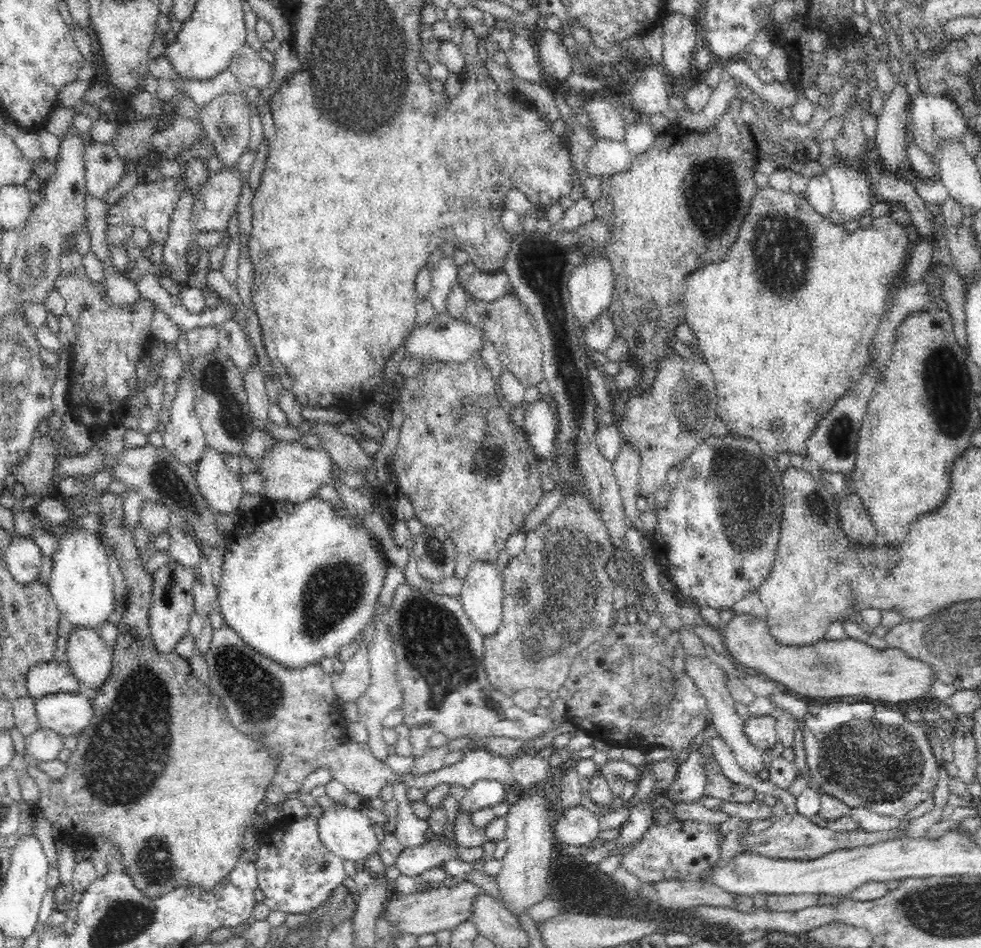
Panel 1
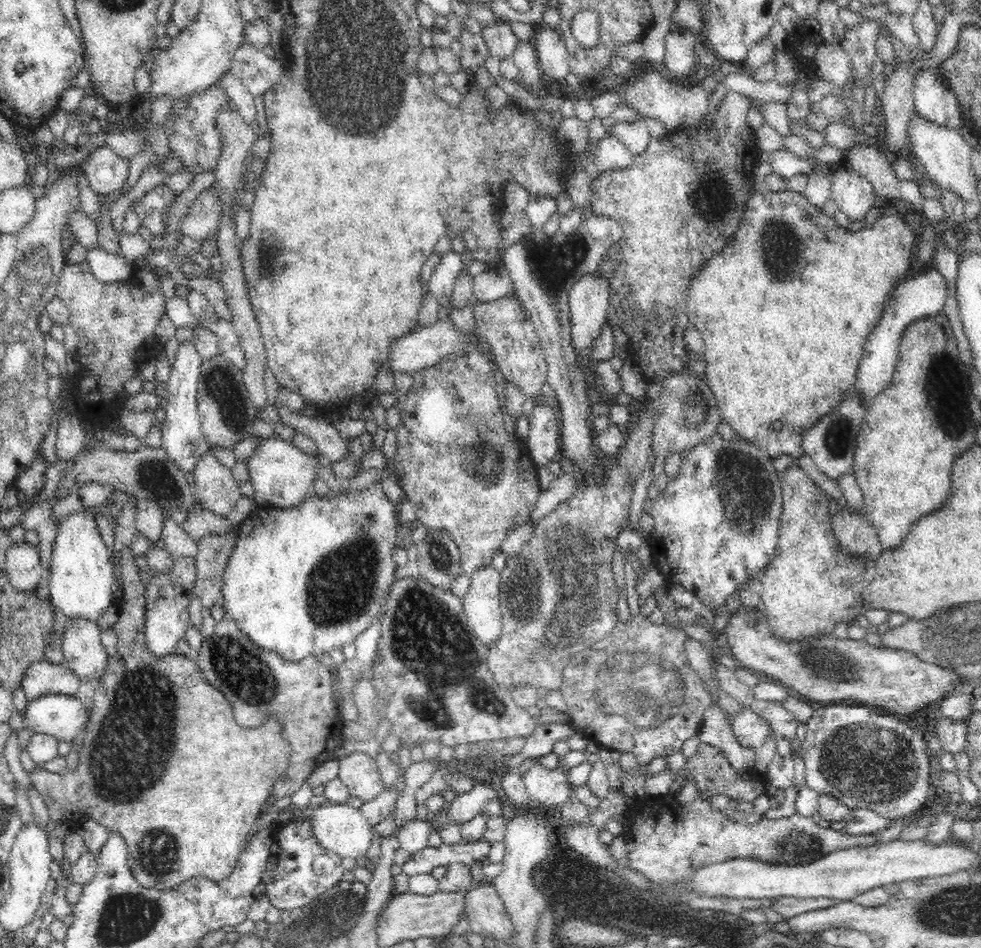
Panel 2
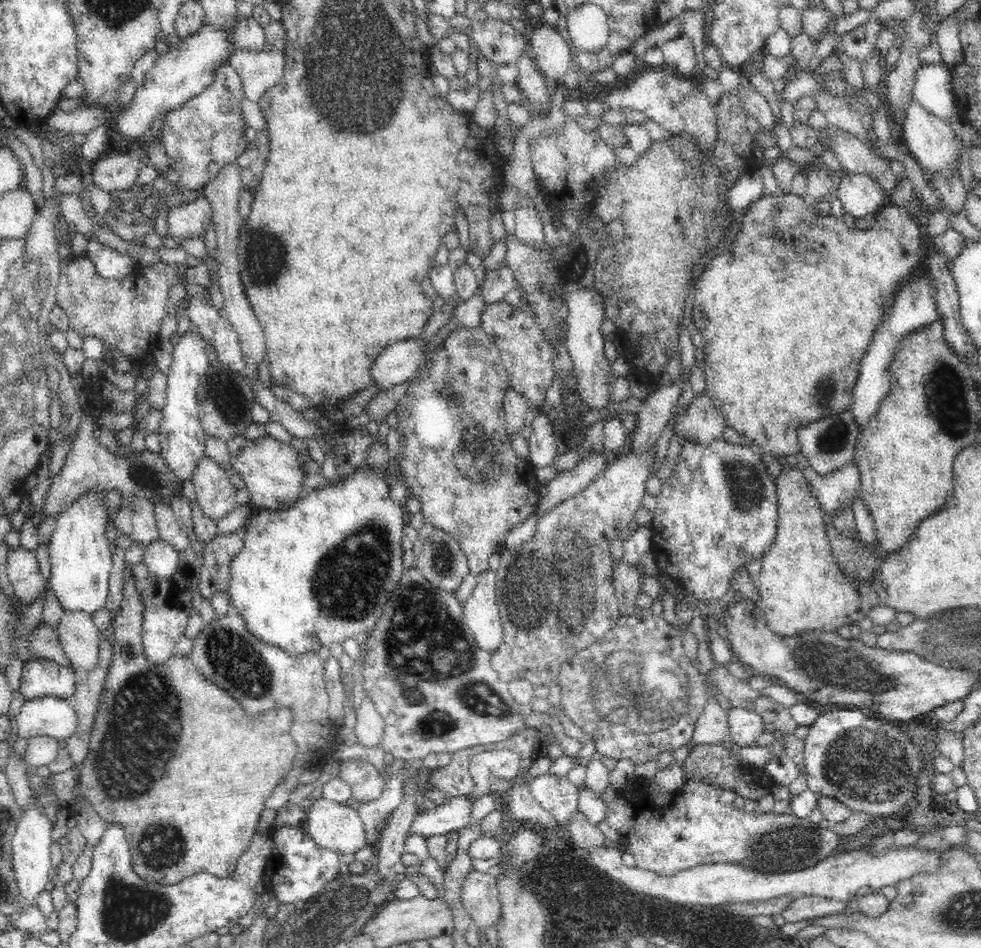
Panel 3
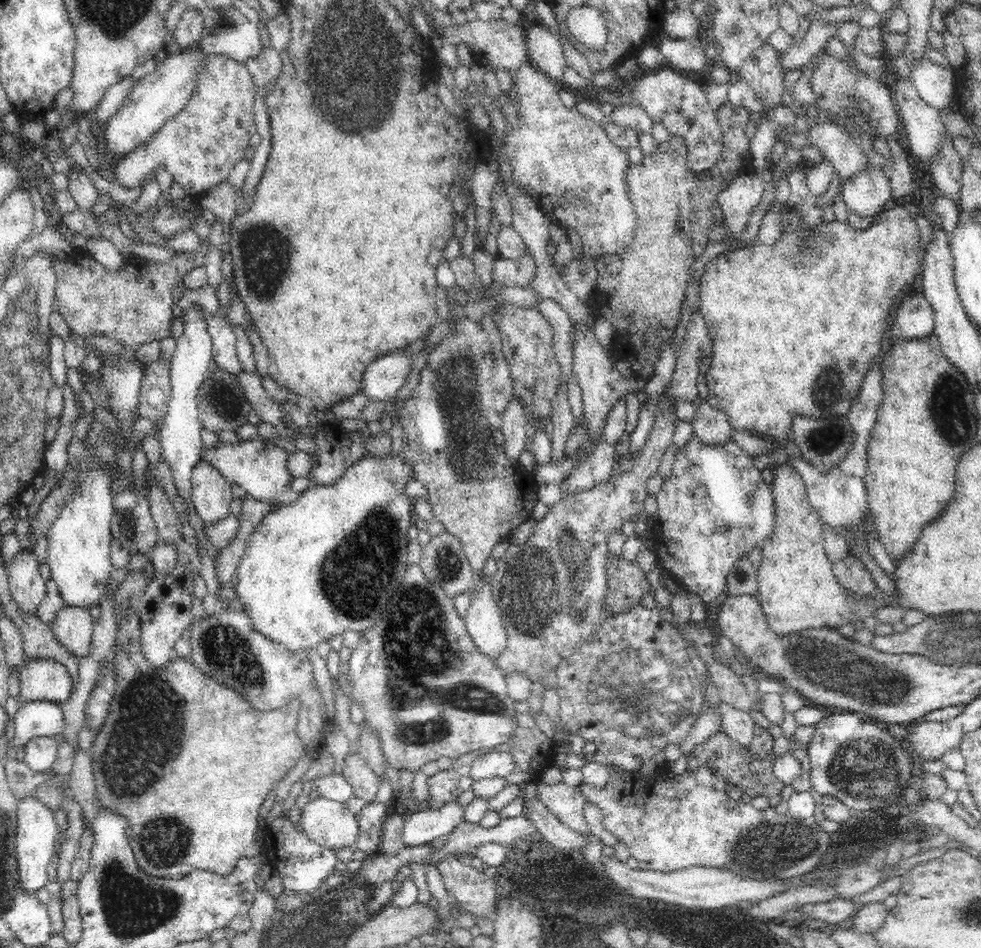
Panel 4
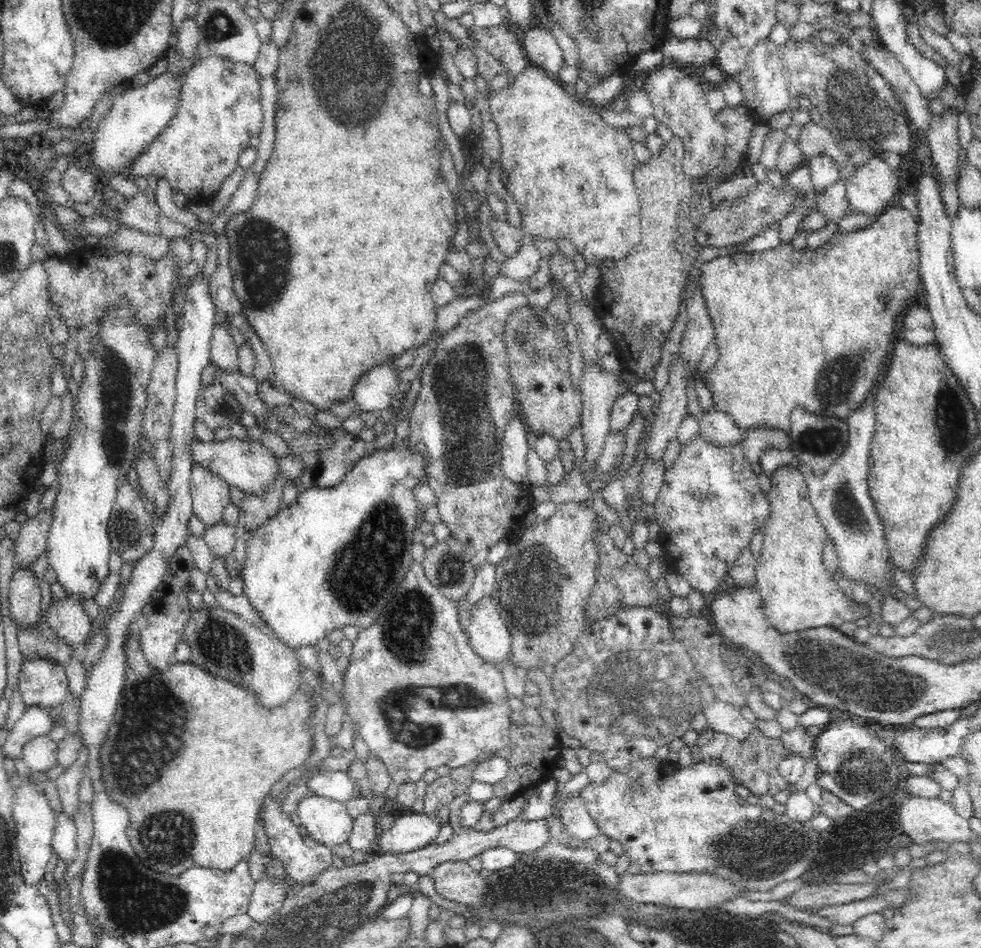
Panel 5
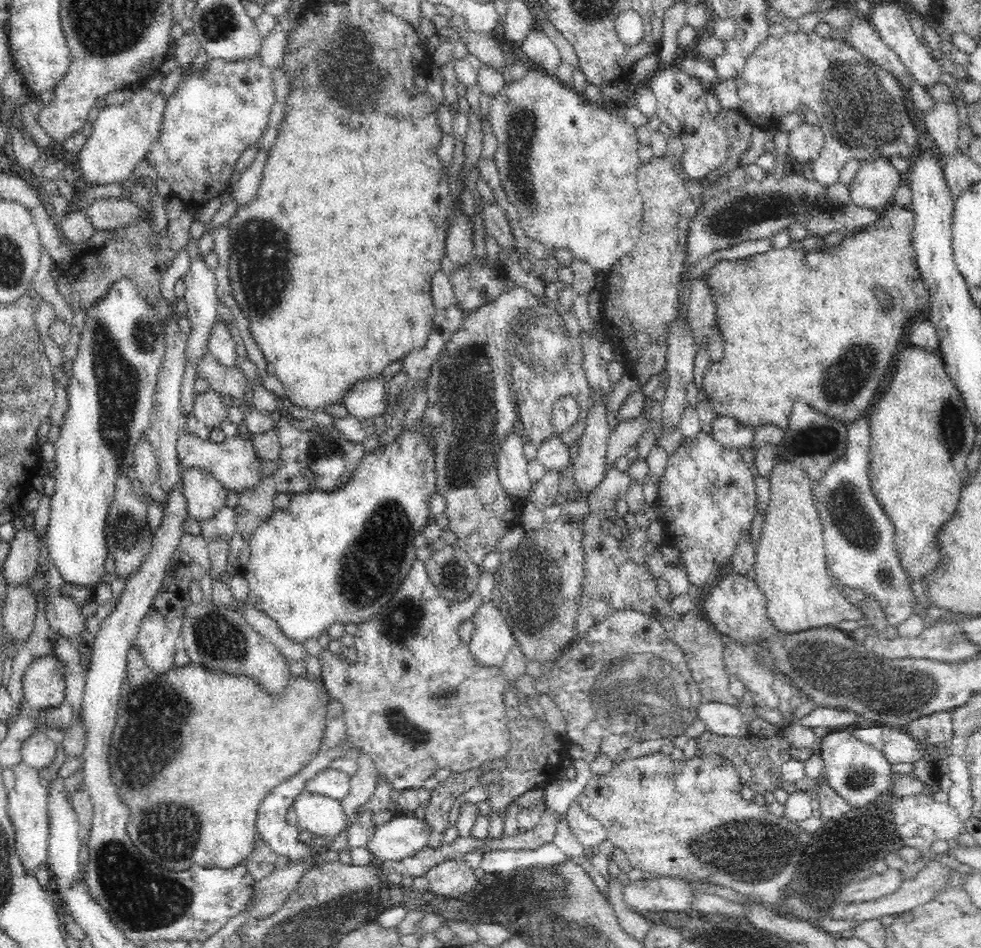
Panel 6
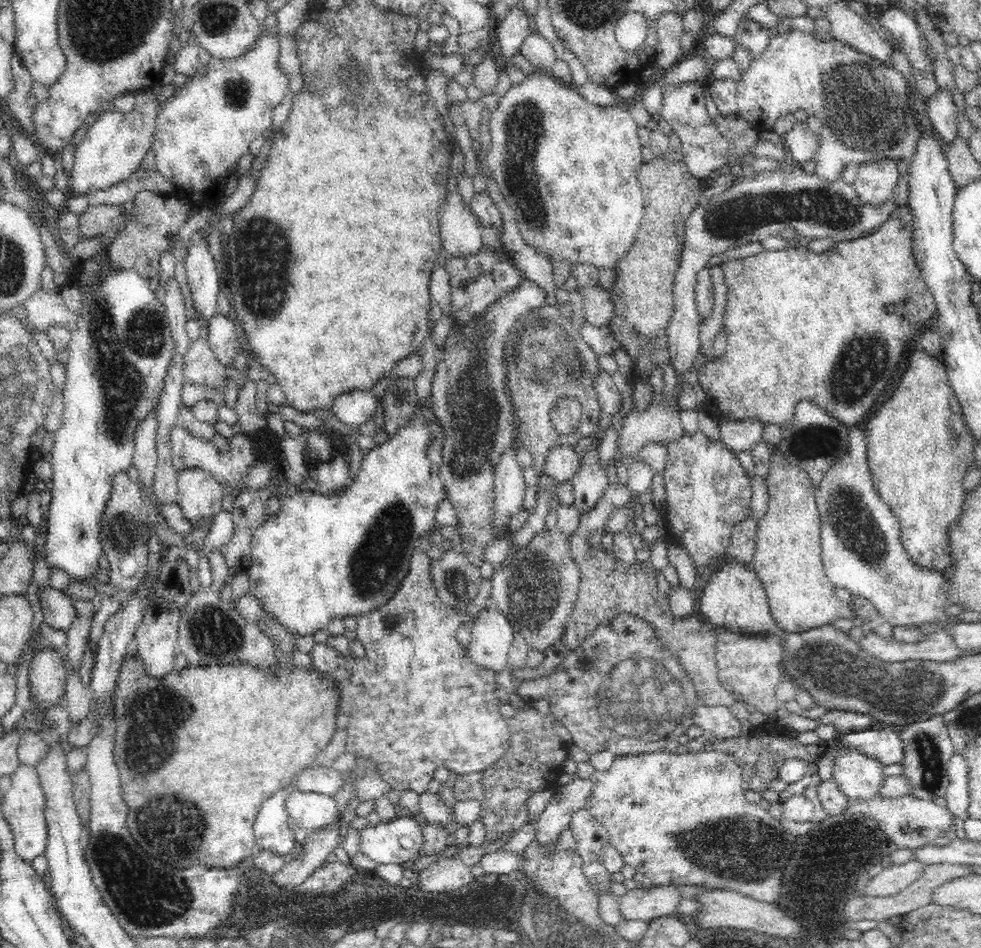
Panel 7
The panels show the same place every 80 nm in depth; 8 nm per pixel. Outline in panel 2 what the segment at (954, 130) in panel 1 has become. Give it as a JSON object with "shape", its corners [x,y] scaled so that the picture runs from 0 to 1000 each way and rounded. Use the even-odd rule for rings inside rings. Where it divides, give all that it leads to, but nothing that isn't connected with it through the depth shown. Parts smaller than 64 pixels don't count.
{"shape":[[[941,71],[931,85],[931,107],[933,117],[944,126],[950,126],[959,133],[980,137],[982,120],[975,98],[968,88],[957,80],[958,72]]]}

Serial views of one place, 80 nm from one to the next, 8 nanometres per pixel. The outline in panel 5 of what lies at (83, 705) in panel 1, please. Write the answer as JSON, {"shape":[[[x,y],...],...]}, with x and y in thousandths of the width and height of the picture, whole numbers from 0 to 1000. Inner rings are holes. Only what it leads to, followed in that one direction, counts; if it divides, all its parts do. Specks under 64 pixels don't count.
{"shape":[[[33,745],[25,747],[21,756],[15,762],[7,775],[6,783],[2,785],[2,799],[6,802],[23,800],[24,786],[39,775],[47,775],[53,766],[59,762],[57,749]]]}

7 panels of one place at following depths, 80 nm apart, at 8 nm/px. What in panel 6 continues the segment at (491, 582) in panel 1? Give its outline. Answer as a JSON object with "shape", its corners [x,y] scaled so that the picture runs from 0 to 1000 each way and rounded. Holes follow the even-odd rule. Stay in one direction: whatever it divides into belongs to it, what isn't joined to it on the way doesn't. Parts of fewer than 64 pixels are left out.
{"shape":[[[502,633],[492,636],[481,654],[483,662],[476,679],[487,700],[508,704],[515,699],[524,670],[516,652],[506,642]]]}

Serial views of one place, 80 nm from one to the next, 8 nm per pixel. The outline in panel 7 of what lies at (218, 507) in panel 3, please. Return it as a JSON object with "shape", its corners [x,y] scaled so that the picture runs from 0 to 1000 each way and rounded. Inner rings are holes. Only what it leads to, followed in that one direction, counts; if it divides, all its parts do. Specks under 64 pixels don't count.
{"shape":[[[194,494],[181,499],[180,532],[190,550],[199,552],[203,546],[217,546],[226,539],[228,513],[216,499]]]}

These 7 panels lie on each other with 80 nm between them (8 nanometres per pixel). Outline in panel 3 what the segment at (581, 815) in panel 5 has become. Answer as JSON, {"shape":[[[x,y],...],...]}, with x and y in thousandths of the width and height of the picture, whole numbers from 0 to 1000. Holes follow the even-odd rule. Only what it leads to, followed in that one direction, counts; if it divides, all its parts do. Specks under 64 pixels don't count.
{"shape":[[[555,815],[539,825],[539,834],[548,847],[555,851],[573,870],[579,871],[593,847],[590,830],[579,824],[578,820],[565,821]]]}

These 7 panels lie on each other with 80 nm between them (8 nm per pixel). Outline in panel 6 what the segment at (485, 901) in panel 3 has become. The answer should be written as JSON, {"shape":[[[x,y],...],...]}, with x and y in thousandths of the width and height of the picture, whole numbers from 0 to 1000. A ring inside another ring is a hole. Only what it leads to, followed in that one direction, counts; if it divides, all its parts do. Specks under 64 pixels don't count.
{"shape":[[[454,907],[444,911],[433,922],[436,940],[453,947],[471,947],[487,932],[483,917],[473,907]]]}

